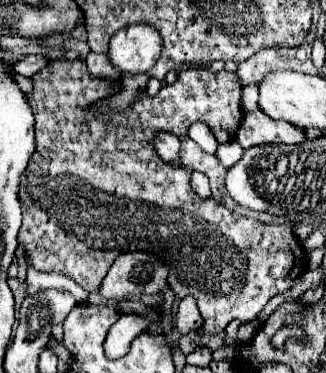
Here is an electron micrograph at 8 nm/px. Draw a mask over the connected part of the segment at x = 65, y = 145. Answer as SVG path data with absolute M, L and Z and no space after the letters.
M54 60L46 66L46 70L40 70L34 78L32 78L32 84L34 84L34 90L30 94L26 94L28 102L30 102L30 108L32 108L32 114L34 114L34 132L36 132L36 150L34 154L30 156L30 162L28 162L28 168L24 170L22 174L22 186L20 186L20 192L18 192L18 198L20 198L20 204L22 204L22 228L20 228L20 234L18 234L18 240L24 244L24 256L30 256L30 262L36 270L42 270L42 272L62 272L66 276L70 276L76 284L80 284L84 290L88 292L96 292L100 288L100 282L102 278L106 276L106 272L110 270L110 266L114 264L114 260L118 258L118 254L122 252L128 252L128 250L148 250L148 252L154 252L158 254L164 264L170 268L170 274L168 274L168 286L170 290L184 298L184 296L194 296L196 302L198 302L198 308L200 308L200 314L204 318L204 326L200 328L202 332L222 332L226 328L226 324L230 320L240 320L240 322L250 322L258 316L258 312L266 306L266 302L292 288L294 280L298 276L302 276L308 266L306 266L306 254L304 254L304 248L298 244L298 240L294 238L294 232L290 226L272 226L272 224L262 224L254 218L246 218L246 216L240 216L236 212L230 212L224 204L216 202L214 198L200 198L192 188L190 188L190 170L184 168L184 166L172 166L172 164L166 164L162 162L162 158L158 158L158 152L154 150L154 134L156 132L162 132L162 130L188 130L192 122L204 122L212 134L219 143L230 142L240 126L240 120L242 120L242 110L240 110L240 90L242 86L238 84L236 80L236 74L232 72L212 72L208 68L200 68L200 70L182 70L178 74L178 80L176 84L164 84L160 88L160 92L156 96L148 96L146 94L146 88L142 88L136 96L136 102L130 104L126 110L108 110L108 112L96 112L92 114L90 112L90 106L100 102L100 100L106 100L114 94L118 94L122 90L122 84L116 82L116 84L110 84L108 80L104 78L96 78L88 72L86 68L86 62L84 60Z

